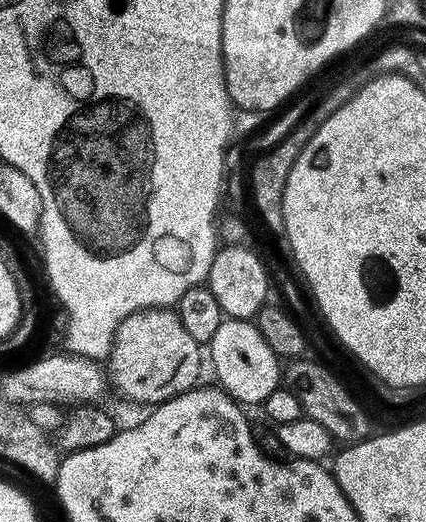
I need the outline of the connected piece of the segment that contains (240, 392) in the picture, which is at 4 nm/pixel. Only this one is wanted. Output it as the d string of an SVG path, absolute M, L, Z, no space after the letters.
M227 318L217 328L209 350L218 385L238 403L258 407L281 386L281 359L269 348L254 321Z

